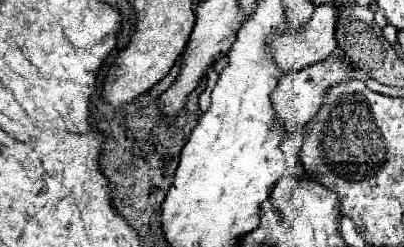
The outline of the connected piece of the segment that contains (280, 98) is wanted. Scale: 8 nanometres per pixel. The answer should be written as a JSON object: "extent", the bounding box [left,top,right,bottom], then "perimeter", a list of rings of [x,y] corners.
{"extent":[271,56,357,134],"perimeter":[[[329,56],[329,60],[323,60],[319,64],[311,64],[303,70],[297,70],[293,74],[283,76],[283,80],[279,82],[279,88],[273,92],[271,98],[275,104],[277,118],[283,120],[287,132],[293,134],[301,126],[305,126],[319,112],[329,88],[333,88],[335,84],[343,84],[347,80],[355,80],[357,78],[355,72],[357,72],[357,68],[351,68],[341,56]]]}

